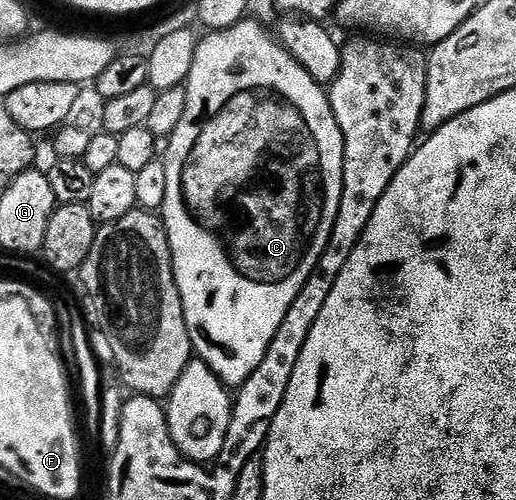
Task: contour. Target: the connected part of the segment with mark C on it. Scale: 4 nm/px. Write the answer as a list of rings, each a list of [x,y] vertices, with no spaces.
[[[245,19],[237,23],[229,29],[217,29],[209,32],[208,37],[201,36],[196,46],[196,54],[194,55],[194,67],[190,67],[190,75],[186,82],[188,94],[186,95],[186,112],[182,114],[182,123],[178,123],[178,131],[174,131],[174,135],[167,138],[166,145],[168,150],[163,150],[162,160],[166,167],[166,199],[162,210],[162,220],[166,231],[168,232],[168,242],[170,243],[170,251],[172,252],[172,270],[174,271],[174,279],[176,286],[180,292],[182,299],[182,307],[184,308],[184,318],[186,319],[186,327],[190,335],[190,343],[194,350],[195,356],[210,367],[210,371],[214,371],[214,375],[226,387],[238,387],[242,383],[246,383],[246,379],[250,379],[250,375],[254,375],[254,371],[258,367],[258,363],[262,363],[262,359],[266,355],[266,351],[270,347],[270,343],[274,339],[274,335],[278,331],[278,327],[286,319],[286,311],[290,311],[290,307],[294,303],[294,299],[302,291],[302,287],[306,283],[306,279],[313,271],[313,267],[320,262],[320,254],[328,248],[328,237],[332,233],[332,228],[336,222],[338,215],[338,207],[342,199],[342,187],[344,186],[344,136],[338,127],[338,123],[332,114],[332,108],[328,102],[328,95],[325,86],[319,85],[314,78],[297,63],[286,50],[280,46],[279,40],[274,39],[271,32],[268,33],[256,21]]]

